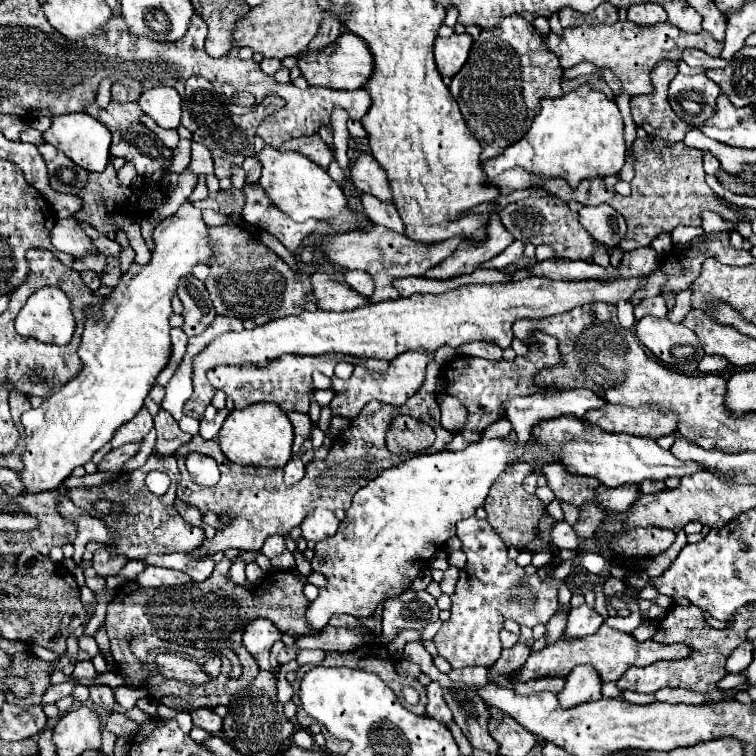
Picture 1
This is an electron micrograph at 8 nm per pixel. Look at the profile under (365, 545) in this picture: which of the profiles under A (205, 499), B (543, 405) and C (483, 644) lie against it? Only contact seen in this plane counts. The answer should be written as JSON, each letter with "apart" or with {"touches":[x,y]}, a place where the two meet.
{"A":{"touches":[363,486]},"B":{"touches":[518,439]},"C":{"touches":[459,520]}}

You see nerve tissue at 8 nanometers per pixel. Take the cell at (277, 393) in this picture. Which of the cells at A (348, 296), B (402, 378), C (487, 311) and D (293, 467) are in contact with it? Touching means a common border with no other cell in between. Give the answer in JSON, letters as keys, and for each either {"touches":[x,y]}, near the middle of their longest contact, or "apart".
{"A":"apart","B":{"touches":[370,369]},"C":{"touches":[289,354]},"D":"apart"}

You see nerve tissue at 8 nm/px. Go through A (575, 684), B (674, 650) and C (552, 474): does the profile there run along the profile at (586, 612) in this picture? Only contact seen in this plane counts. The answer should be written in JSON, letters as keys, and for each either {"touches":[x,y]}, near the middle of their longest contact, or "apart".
{"A":"apart","B":{"touches":[584,635]},"C":"apart"}

